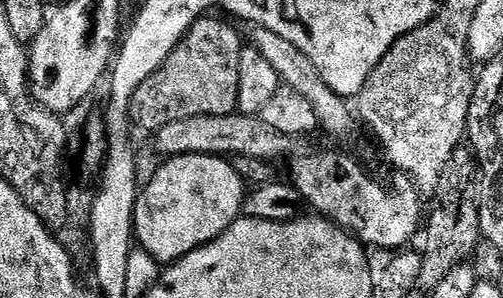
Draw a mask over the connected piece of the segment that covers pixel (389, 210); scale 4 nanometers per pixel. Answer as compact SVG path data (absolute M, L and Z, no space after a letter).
M315 152L312 156L299 156L292 166L291 172L295 175L293 186L299 192L300 201L307 204L308 209L314 210L318 215L335 221L339 227L351 233L356 240L364 245L372 244L375 248L395 248L393 250L403 250L415 236L415 231L420 231L425 220L424 197L421 195L410 176L402 174L396 175L395 180L395 200L391 197L391 192L383 184L378 184L357 161L351 156L346 156L343 152Z

